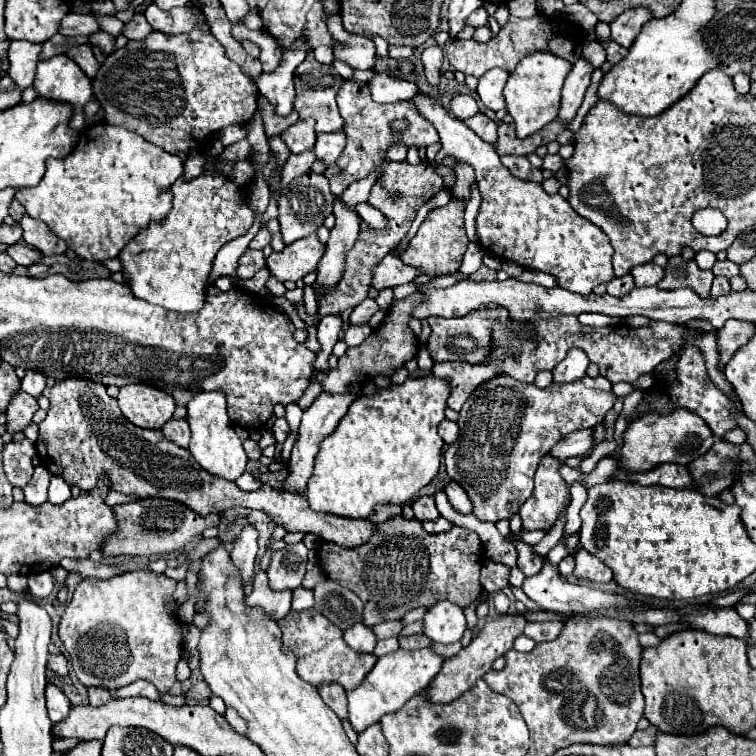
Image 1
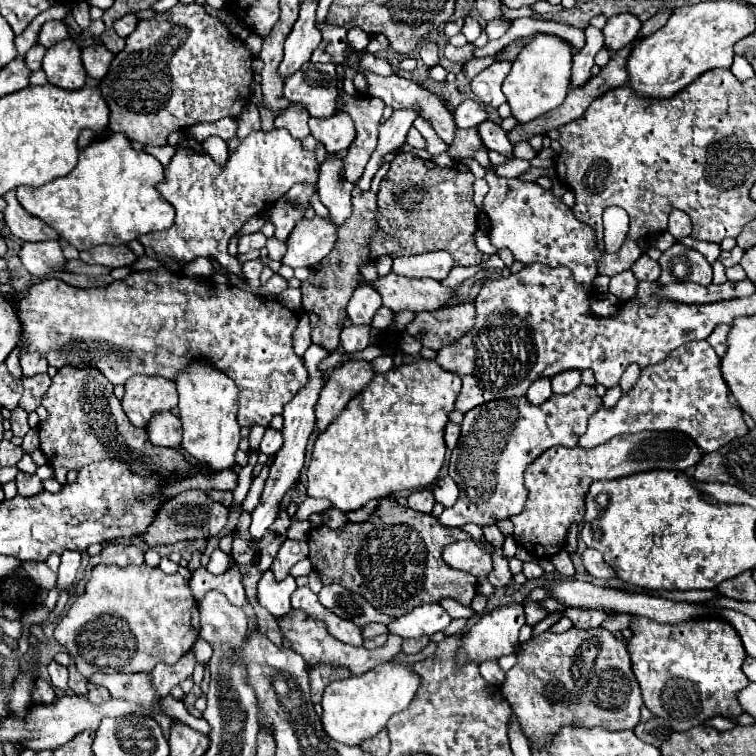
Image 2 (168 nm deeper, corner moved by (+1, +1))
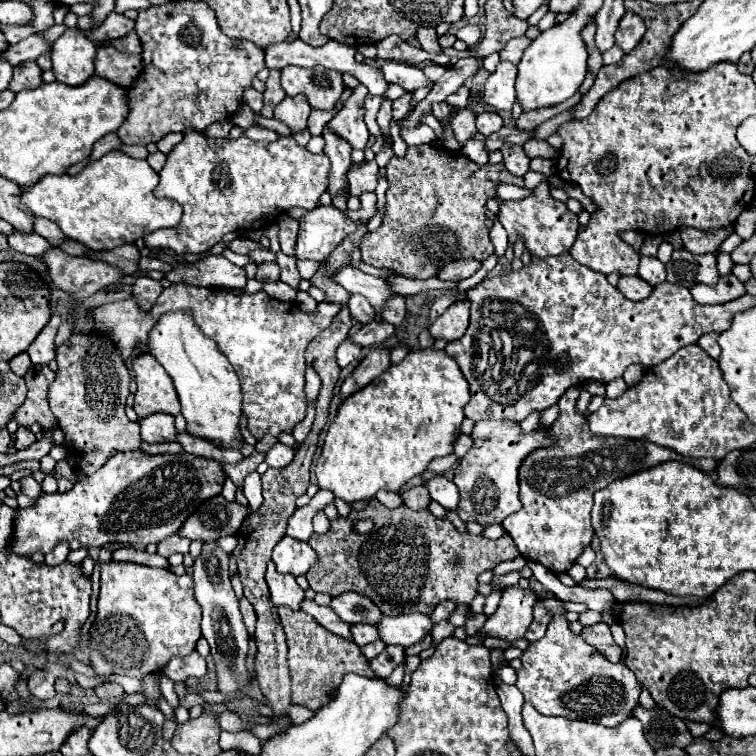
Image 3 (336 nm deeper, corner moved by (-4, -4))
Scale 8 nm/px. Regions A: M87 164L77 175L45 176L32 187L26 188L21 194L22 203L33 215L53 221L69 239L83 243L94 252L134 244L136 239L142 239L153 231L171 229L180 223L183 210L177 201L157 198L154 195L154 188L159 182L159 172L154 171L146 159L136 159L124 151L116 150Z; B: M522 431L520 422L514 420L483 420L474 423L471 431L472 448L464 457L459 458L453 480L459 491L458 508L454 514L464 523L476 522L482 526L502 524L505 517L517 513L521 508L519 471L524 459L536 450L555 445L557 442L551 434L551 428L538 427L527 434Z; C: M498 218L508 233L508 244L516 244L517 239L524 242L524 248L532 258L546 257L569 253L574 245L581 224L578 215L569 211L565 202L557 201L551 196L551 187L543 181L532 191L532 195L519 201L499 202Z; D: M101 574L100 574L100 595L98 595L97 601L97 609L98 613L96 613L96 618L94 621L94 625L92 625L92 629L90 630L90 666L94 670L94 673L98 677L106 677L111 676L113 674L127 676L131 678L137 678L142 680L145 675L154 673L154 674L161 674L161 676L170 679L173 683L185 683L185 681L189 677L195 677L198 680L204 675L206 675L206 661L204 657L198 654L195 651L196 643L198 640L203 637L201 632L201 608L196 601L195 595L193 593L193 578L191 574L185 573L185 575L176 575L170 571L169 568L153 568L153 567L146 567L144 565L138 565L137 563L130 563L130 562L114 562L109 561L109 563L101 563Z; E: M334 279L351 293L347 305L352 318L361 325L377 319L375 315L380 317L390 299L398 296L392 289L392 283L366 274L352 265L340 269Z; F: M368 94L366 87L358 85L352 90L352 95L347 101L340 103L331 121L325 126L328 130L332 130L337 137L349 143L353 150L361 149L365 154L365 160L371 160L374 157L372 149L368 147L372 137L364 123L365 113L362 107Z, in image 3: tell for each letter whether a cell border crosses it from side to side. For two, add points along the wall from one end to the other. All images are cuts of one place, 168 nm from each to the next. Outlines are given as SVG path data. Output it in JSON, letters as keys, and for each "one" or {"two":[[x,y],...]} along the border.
{"A":"one","B":"one","C":"one","D":{"two":[[194,649],[185,656],[174,656],[161,669],[161,673]]},"E":{"two":[[351,294],[358,293],[362,295],[369,302],[375,314]]},"F":"one"}

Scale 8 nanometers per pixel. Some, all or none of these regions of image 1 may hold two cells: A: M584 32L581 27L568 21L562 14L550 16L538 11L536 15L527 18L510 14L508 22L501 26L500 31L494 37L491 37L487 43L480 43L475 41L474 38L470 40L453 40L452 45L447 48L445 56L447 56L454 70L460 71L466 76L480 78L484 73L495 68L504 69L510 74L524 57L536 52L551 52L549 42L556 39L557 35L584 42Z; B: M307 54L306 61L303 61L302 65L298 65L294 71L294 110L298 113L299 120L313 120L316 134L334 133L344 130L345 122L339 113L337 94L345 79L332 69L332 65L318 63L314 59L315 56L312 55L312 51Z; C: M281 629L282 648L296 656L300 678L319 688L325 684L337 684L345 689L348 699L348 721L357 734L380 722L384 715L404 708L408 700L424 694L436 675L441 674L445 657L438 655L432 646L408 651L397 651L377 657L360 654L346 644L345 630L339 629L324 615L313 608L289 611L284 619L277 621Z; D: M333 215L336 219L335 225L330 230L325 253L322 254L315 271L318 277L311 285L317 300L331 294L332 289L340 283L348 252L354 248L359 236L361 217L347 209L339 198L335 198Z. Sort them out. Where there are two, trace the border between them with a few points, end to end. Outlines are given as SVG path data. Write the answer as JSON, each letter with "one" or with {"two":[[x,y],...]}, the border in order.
{"A":"one","B":"one","C":{"two":[[377,658],[361,683],[347,692]]},"D":"one"}

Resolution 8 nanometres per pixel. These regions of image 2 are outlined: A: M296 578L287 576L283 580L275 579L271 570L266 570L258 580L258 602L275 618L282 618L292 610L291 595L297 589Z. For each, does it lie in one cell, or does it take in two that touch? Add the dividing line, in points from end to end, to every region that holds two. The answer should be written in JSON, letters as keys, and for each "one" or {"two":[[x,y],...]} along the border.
{"A":"one"}

